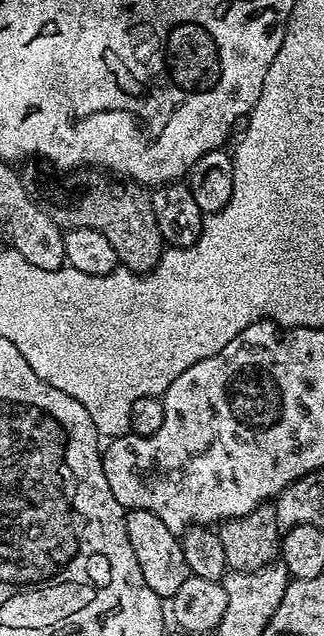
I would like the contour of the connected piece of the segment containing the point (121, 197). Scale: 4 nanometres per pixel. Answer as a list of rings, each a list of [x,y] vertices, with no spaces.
[[[25,165],[19,171],[26,192],[40,205],[42,212],[54,220],[61,230],[94,228],[110,240],[118,252],[120,266],[136,274],[151,272],[164,255],[166,243],[158,232],[152,195],[141,183],[123,176],[113,176],[99,168],[68,168],[47,178],[36,166]]]

